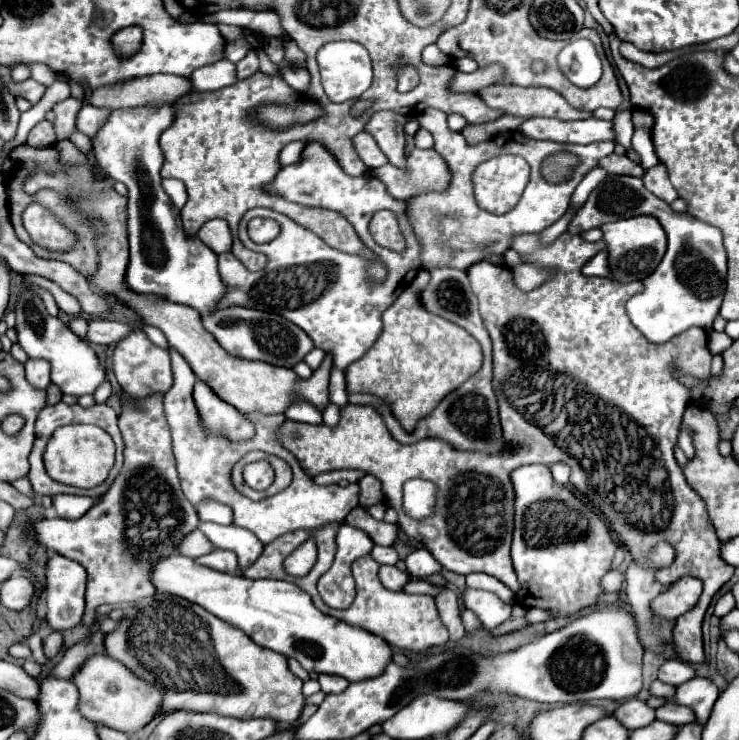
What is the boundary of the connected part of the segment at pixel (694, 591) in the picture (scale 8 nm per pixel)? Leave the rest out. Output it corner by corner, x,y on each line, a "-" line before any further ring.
682,577
666,587
651,603
658,617
676,619
690,611
702,593
702,581
694,577

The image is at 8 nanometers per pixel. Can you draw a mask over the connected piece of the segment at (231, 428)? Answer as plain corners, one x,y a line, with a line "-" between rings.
202,381
194,385
194,403
198,409
200,425
206,431
228,437
232,441
254,437
254,423
240,411
236,411
232,405
216,397

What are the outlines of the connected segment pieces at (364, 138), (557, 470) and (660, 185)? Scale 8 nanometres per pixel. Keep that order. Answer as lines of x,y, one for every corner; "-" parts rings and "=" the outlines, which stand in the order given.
358,133
358,135
354,137
354,147
356,147
360,159
362,159
370,169
376,169
376,167
388,163
386,155
380,151
380,147
376,145
376,141
374,141
374,137
372,137
370,133
=
556,463
556,465
550,467
550,471
552,471
552,477
554,477
556,483
560,483
560,485
566,485
566,483
568,483
568,479
570,479
570,469
568,469
566,465
=
658,163
656,167
650,167
644,177
642,177
646,189
650,189
650,193
654,193
656,197
660,197
666,203
672,203
676,199
676,189
672,187
670,179
668,179
668,171
664,167
664,163

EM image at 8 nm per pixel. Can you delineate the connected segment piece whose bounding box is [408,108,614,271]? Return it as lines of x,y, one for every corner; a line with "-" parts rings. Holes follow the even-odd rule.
427,108
423,113
417,115
417,120
420,127
433,134
434,141
436,141
434,149
446,159
446,163
452,171
452,177
454,177
446,191
424,193
424,195
418,195
408,201
408,215
412,215
412,227
416,227
416,235
420,235
420,241
424,243
424,253
422,253
424,269
428,269
432,265
440,265
440,267
456,267
456,269
466,271
470,265
482,261
484,257
488,257
492,253
504,255
504,251
510,249
510,239
514,235
544,231
546,227
556,223
566,213
566,209
570,205
570,197
572,197
574,189
578,187
578,183
586,177
586,173
590,169
594,169
600,163
600,159
608,157
614,151
612,141
590,143
590,145
570,145
570,143
554,143
554,141
534,141
534,139
524,137
520,131
508,131
508,133
496,135
494,139
490,139
486,143
468,145
460,133
448,131
447,115
440,109
-
558,151
576,153
582,159
582,163
578,165
578,169
574,171
574,175
568,183
550,185
540,175
540,165
542,165
544,157
558,153
-
502,153
524,157
530,163
532,177
524,189
522,199
518,201
518,205
512,211
508,211
504,215
492,215
492,213
480,209
474,199
472,173
484,159
490,159
490,157
496,157

